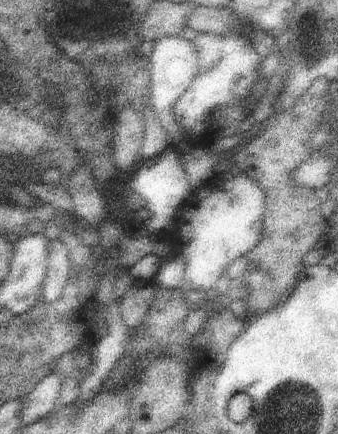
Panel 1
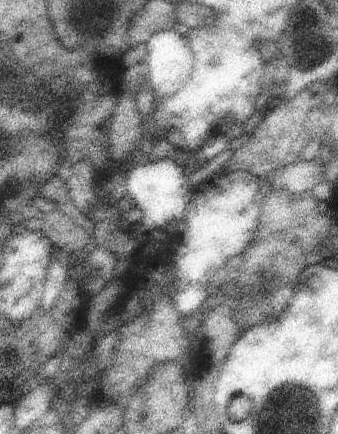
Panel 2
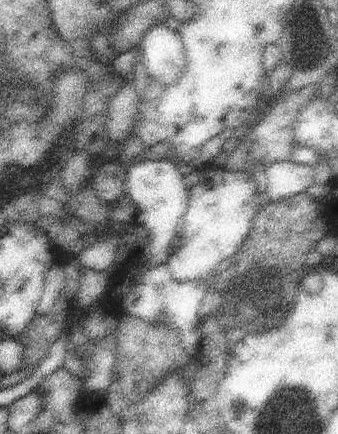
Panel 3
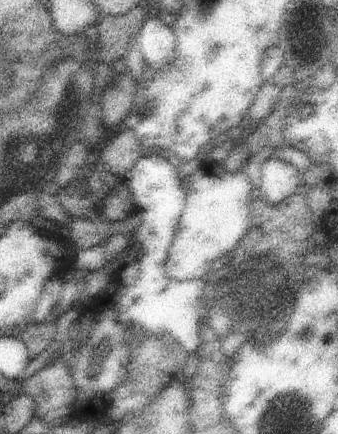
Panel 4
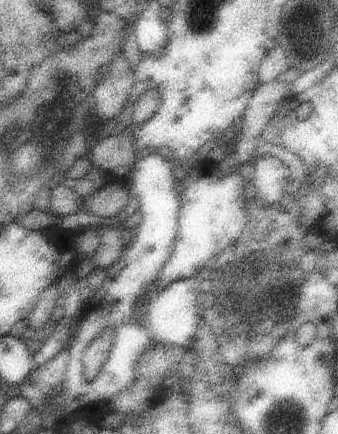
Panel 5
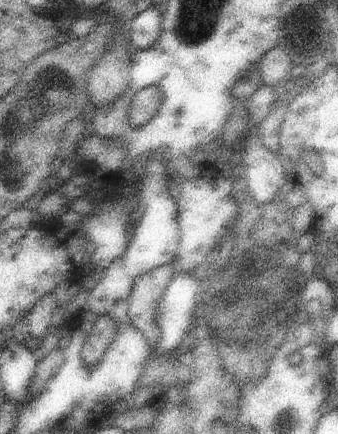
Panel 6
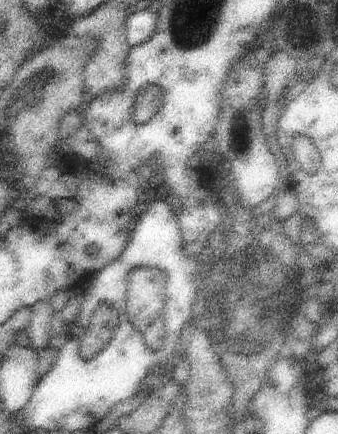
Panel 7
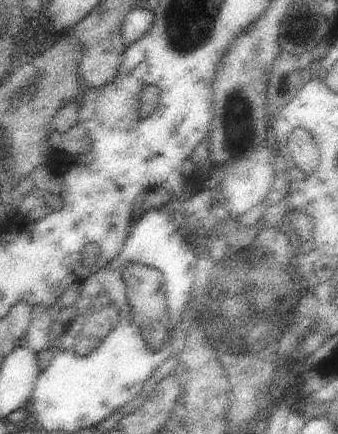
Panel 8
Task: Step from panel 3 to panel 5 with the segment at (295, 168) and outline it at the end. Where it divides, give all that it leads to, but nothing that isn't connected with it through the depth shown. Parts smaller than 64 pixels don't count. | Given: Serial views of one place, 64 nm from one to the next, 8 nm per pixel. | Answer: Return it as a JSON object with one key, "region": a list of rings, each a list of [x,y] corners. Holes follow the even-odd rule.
{"region":[[[257,150],[251,154],[253,158],[253,184],[249,186],[251,196],[257,200],[265,200],[267,204],[277,204],[287,190],[289,168],[273,154],[259,154]]]}

